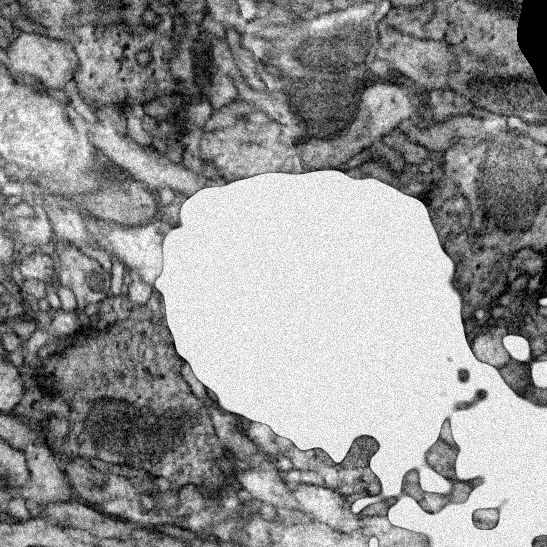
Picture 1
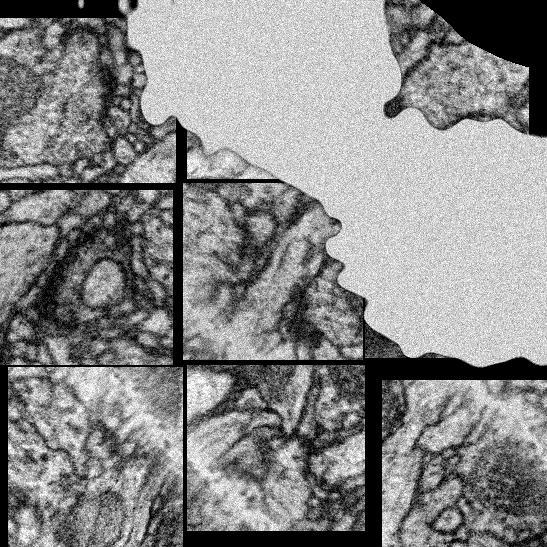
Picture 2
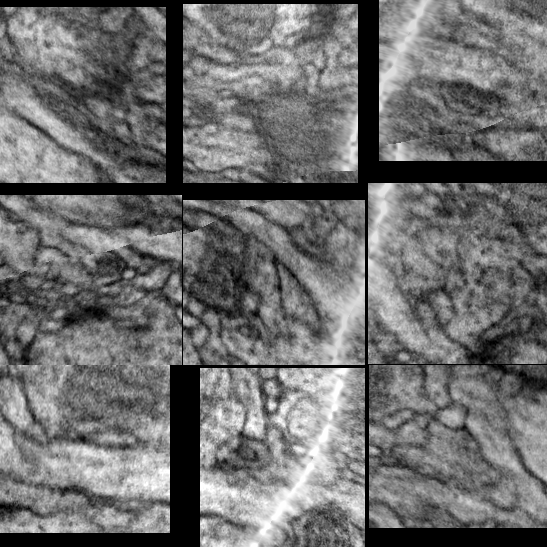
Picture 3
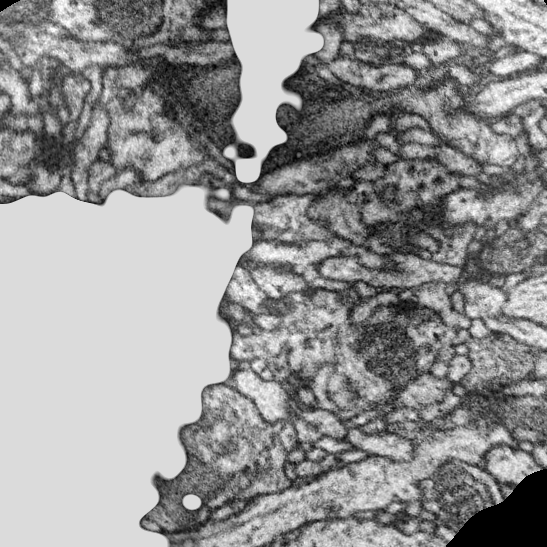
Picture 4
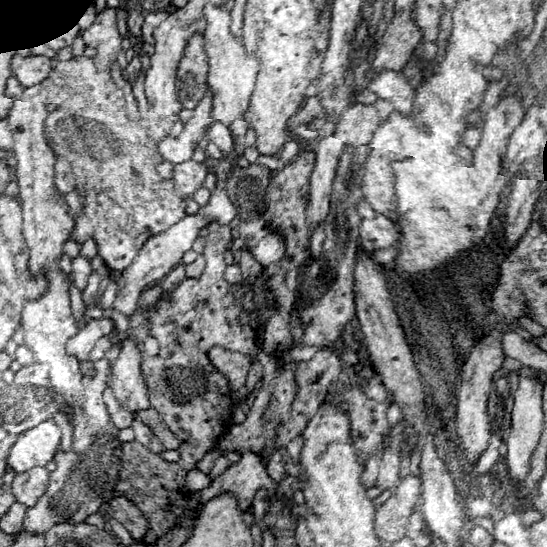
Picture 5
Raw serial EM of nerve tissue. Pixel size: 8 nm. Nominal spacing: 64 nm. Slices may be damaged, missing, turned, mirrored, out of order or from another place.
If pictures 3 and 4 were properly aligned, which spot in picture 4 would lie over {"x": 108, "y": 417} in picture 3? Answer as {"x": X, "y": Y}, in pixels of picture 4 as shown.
{"x": 214, "y": 500}

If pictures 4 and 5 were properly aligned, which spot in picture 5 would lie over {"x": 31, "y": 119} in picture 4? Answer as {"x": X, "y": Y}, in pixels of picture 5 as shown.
{"x": 448, "y": 53}

